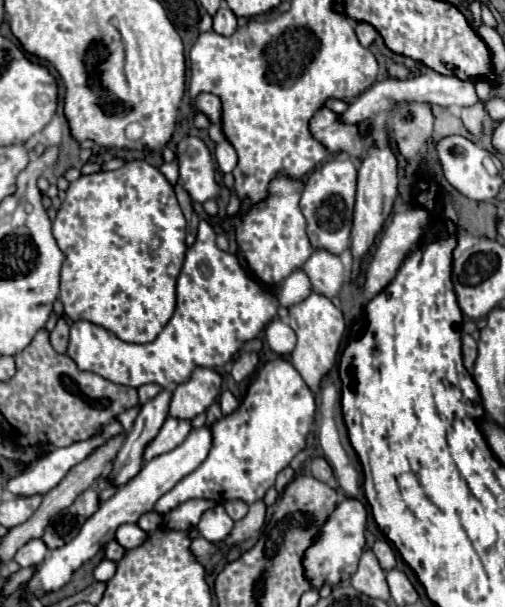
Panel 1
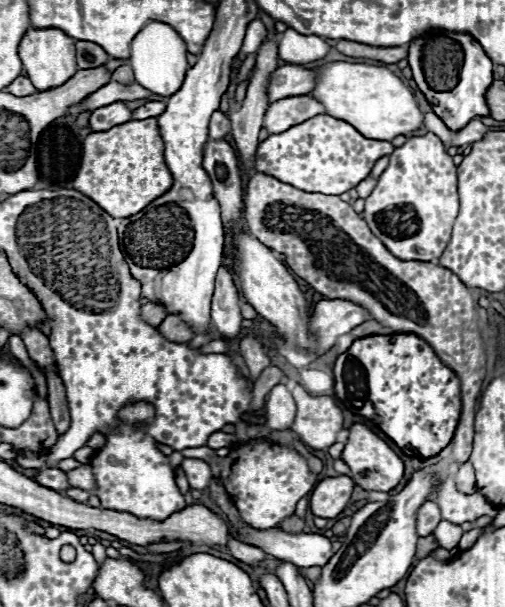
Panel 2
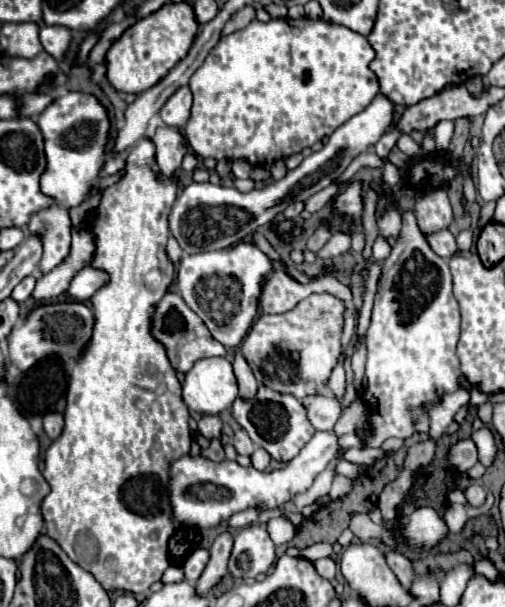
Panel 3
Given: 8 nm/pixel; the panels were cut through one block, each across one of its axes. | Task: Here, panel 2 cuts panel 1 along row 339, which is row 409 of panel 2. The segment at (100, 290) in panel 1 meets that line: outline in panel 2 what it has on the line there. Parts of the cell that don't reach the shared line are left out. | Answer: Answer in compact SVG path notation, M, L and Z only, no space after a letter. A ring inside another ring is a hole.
M132 402L132 406L124 406L124 410L120 410L120 422L124 422L124 426L120 426L120 430L116 430L116 434L106 434L106 444L96 450L96 454L90 458L90 462L92 462L92 470L96 470L96 496L100 498L102 508L130 512L138 518L164 520L170 514L182 510L186 506L186 502L174 482L174 470L170 466L168 456L164 456L158 450L158 442L146 430L138 428L140 424L152 422L152 414L154 414L154 410L152 410L150 402Z

